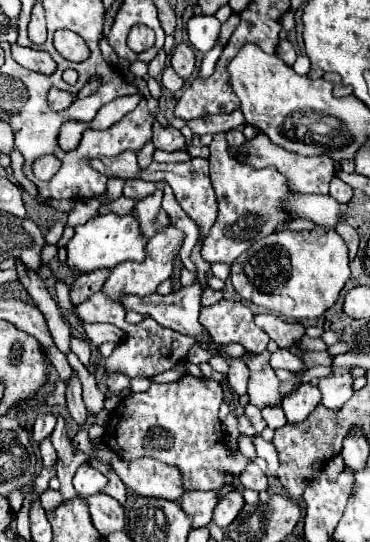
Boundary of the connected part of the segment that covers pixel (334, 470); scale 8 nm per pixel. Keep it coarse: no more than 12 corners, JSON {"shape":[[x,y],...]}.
{"shape":[[341,454],[327,462],[325,474],[329,480],[337,478],[343,470]]}

